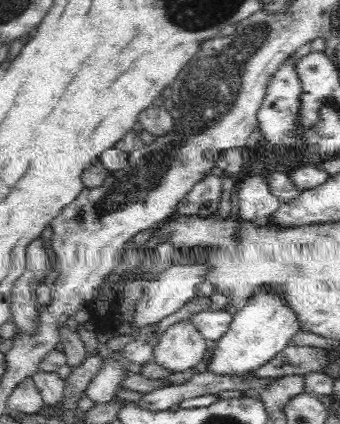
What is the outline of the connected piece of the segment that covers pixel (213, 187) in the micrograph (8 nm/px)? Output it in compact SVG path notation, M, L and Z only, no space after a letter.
M208 173L178 201L175 212L186 216L210 216L217 212L222 194L220 176Z

